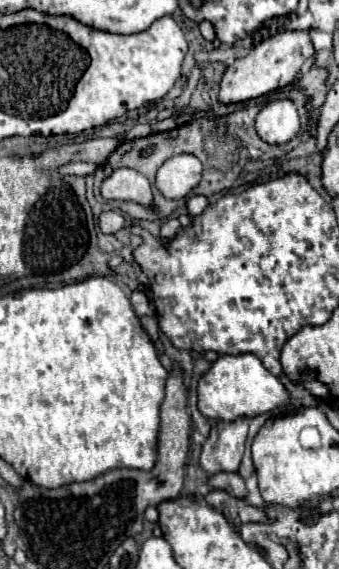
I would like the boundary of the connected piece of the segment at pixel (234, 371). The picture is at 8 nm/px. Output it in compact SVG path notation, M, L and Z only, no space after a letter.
M222 355L198 381L198 411L214 421L234 421L236 417L254 417L268 413L290 401L288 391L256 355Z

